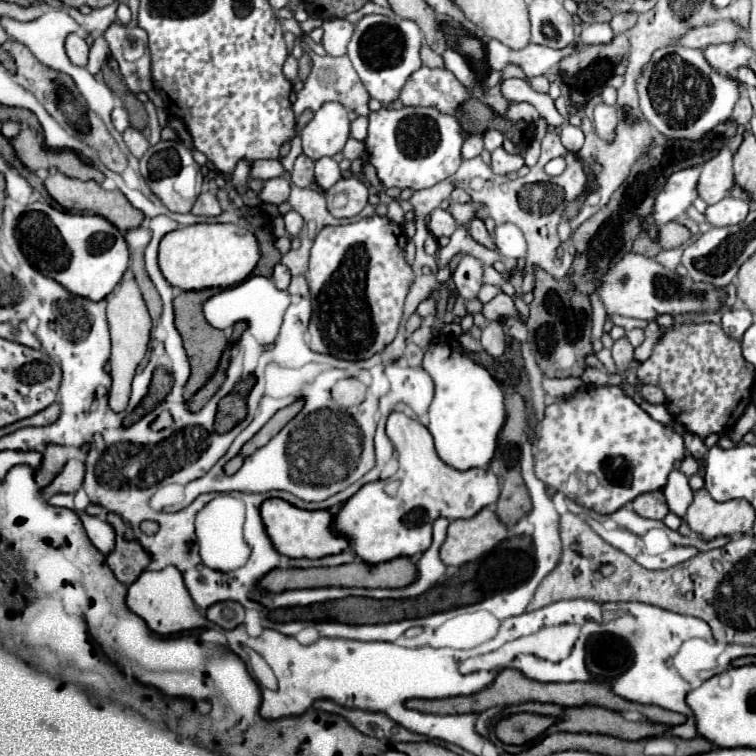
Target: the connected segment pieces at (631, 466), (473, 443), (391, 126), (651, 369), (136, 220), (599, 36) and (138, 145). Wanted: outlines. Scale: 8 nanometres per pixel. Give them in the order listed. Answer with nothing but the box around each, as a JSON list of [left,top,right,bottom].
[[535,387,687,515],[423,335,506,471],[365,107,463,191],[639,323,755,439],[45,171,143,231],[581,23,613,45],[123,127,149,157]]

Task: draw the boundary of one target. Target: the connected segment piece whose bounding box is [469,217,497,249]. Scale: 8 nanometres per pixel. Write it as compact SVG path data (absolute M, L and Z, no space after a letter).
M477 217L471 219L471 223L469 223L469 233L471 233L471 237L473 237L479 245L483 245L483 247L487 247L487 249L497 249L481 219L477 219Z

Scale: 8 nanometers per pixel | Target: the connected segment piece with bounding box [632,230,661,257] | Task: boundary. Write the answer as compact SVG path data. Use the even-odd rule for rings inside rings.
M644 230L641 231L633 244L632 251L647 257L656 256L661 251L661 247L657 242L649 239L649 236L645 233Z

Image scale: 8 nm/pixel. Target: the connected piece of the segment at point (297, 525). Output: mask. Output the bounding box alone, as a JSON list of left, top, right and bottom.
[261,499,349,559]

